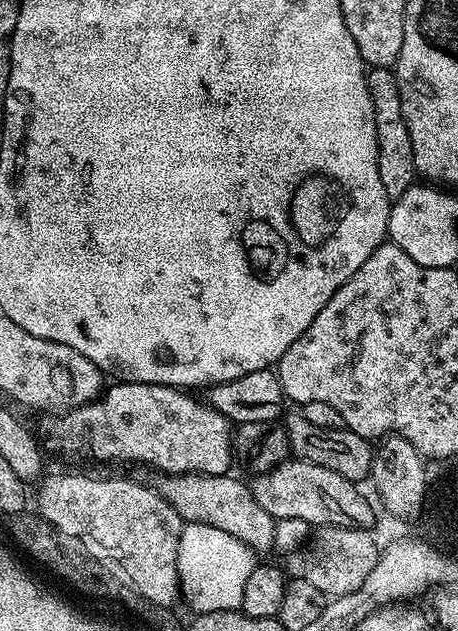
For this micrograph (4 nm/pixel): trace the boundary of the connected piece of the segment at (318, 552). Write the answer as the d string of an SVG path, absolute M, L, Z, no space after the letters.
M320 526L307 539L302 551L302 577L309 580L316 588L328 596L338 596L357 592L365 580L369 580L369 572L377 564L380 554L380 543L375 543L371 530L354 530L344 526Z

